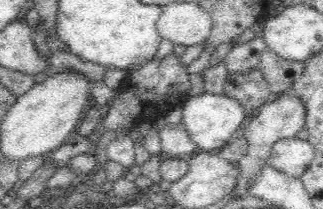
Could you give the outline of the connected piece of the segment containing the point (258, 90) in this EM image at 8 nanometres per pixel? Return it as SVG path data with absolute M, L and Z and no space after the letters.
M258 67L247 73L227 72L223 83L223 95L233 97L243 107L244 115L256 114L264 104L274 101L276 96L268 86Z

